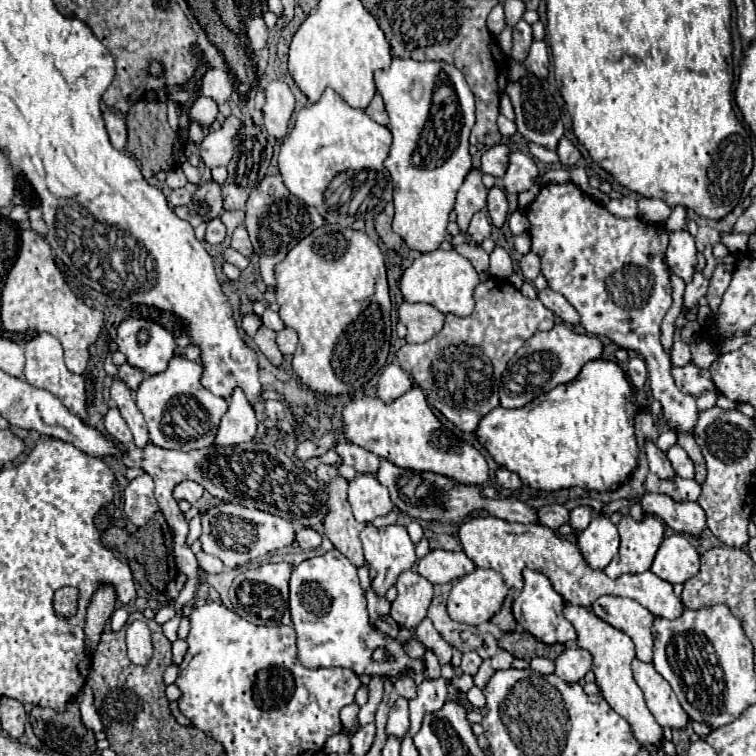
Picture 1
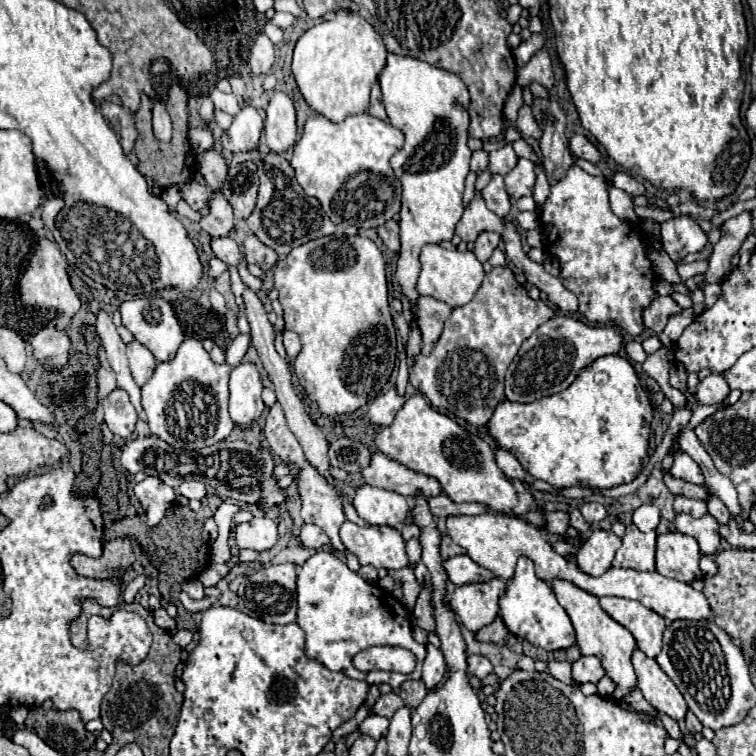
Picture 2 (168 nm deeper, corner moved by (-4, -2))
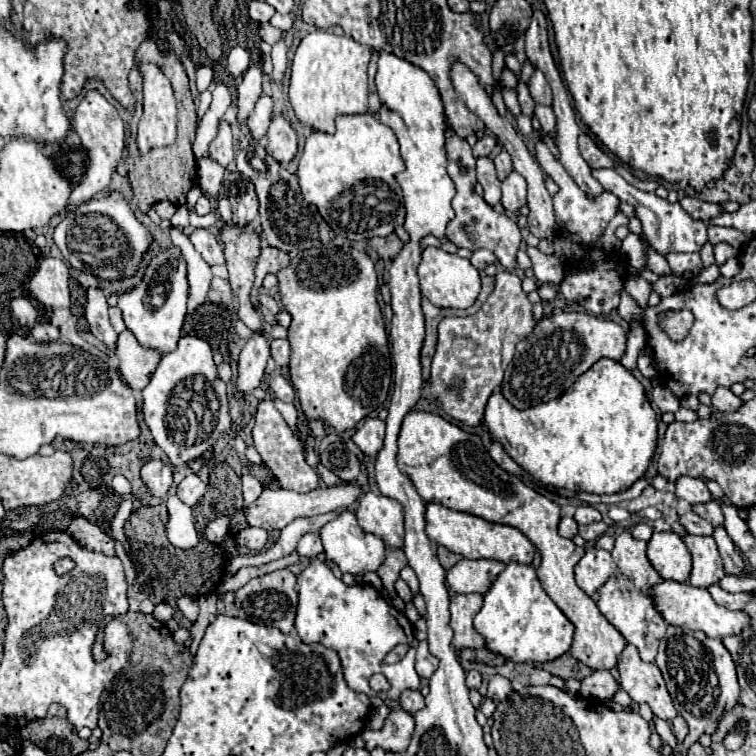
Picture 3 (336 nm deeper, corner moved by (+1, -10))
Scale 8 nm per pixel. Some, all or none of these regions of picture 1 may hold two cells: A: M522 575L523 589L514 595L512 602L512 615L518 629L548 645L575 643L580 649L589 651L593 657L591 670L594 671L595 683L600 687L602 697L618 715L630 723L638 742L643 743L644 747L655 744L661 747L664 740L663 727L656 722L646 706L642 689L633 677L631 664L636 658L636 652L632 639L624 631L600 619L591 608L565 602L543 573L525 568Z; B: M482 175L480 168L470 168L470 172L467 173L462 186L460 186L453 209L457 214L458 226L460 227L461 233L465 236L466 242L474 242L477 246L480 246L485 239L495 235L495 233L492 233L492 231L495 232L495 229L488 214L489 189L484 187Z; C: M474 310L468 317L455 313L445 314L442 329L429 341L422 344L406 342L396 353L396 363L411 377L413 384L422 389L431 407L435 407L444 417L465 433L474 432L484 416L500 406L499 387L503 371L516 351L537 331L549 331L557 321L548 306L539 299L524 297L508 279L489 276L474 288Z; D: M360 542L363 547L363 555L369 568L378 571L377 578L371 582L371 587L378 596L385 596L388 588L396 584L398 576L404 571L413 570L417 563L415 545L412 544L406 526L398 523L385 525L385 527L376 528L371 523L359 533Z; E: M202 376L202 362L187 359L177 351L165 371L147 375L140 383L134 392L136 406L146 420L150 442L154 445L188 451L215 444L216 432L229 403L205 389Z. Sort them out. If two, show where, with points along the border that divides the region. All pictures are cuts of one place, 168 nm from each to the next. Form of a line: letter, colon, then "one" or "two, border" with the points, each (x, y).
A: two, border (565, 602), (562, 610), (563, 616), (575, 630), (576, 637), (574, 642)
B: two, border (487, 209), (476, 212), (468, 223), (466, 232), (473, 241)
C: one
D: one
E: one

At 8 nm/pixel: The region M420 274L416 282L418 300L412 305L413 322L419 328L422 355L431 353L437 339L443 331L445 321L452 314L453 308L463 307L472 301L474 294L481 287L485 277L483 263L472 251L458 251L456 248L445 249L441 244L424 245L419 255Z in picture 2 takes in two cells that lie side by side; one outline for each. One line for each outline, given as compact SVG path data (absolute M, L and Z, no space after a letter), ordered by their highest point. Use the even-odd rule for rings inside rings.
M428 244L422 247L419 261L421 268L416 282L418 296L438 299L452 308L463 307L472 301L485 277L483 263L468 250L458 251L456 248L448 250L441 244Z
M419 296L412 305L413 322L419 328L422 355L431 353L443 331L445 321L452 314L450 305L432 297Z

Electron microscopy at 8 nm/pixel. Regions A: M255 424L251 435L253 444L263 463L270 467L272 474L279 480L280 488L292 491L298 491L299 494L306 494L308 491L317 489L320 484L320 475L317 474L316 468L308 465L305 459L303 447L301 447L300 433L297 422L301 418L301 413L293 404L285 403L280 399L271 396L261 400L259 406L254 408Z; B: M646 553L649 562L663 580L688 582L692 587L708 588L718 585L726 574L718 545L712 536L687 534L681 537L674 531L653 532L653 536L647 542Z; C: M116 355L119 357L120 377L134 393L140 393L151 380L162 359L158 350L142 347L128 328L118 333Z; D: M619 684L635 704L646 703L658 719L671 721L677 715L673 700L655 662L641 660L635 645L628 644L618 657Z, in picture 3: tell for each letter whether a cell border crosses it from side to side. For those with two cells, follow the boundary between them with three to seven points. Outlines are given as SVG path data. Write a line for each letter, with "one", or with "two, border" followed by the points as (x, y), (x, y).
A: two, border (273, 398), (272, 403), (275, 408), (300, 440)
B: two, border (682, 537), (682, 541), (691, 558), (688, 581)
C: one
D: one

